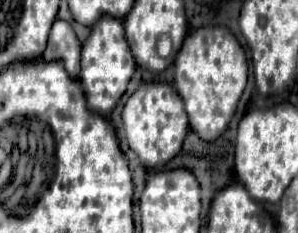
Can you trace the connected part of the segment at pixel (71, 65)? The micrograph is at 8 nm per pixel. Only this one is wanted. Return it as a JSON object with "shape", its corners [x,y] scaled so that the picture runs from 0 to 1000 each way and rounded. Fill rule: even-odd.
{"shape":[[[191,82],[171,116],[164,193],[144,227],[144,253],[211,262],[238,339],[258,339],[265,330],[265,219],[272,219],[272,185],[258,176],[238,107]]]}

